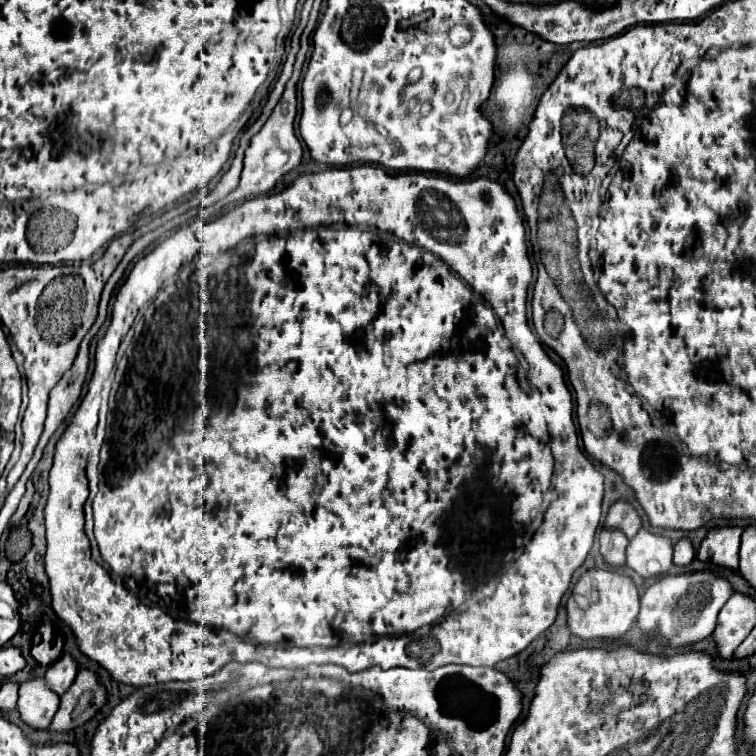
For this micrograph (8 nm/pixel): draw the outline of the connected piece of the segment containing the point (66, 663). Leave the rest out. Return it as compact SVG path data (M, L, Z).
M63 653L63 655L61 655L61 661L55 661L53 665L47 667L45 679L47 679L49 687L51 687L55 693L63 695L63 693L71 687L73 679L75 679L75 675L77 675L77 669L79 669L79 667L77 667L77 661L73 659L73 655L71 655L71 653Z

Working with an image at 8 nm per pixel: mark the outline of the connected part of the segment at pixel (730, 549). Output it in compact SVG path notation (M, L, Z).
M719 525L707 531L699 547L699 559L719 567L733 567L739 565L739 537L741 527L737 525Z

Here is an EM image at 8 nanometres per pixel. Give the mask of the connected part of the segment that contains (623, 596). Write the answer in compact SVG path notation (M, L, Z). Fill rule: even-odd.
M587 569L567 599L567 625L581 639L621 639L639 613L639 593L631 577L617 569Z

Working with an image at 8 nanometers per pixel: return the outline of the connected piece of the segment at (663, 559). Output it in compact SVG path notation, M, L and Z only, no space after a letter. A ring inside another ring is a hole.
M639 529L627 545L627 565L643 577L663 575L671 569L673 545L665 535L653 535L647 529Z

